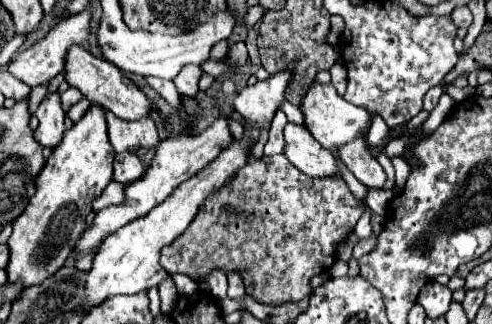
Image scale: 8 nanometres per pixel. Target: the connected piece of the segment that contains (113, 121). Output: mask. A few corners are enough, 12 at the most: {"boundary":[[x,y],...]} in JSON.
{"boundary":[[107,110],[115,154],[131,146],[157,148],[153,118],[125,122]]}

